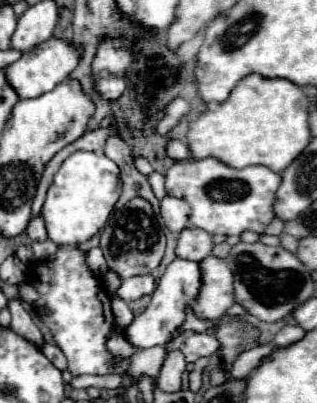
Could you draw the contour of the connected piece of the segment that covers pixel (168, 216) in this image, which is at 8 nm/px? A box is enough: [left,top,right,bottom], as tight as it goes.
[160,197,190,233]

